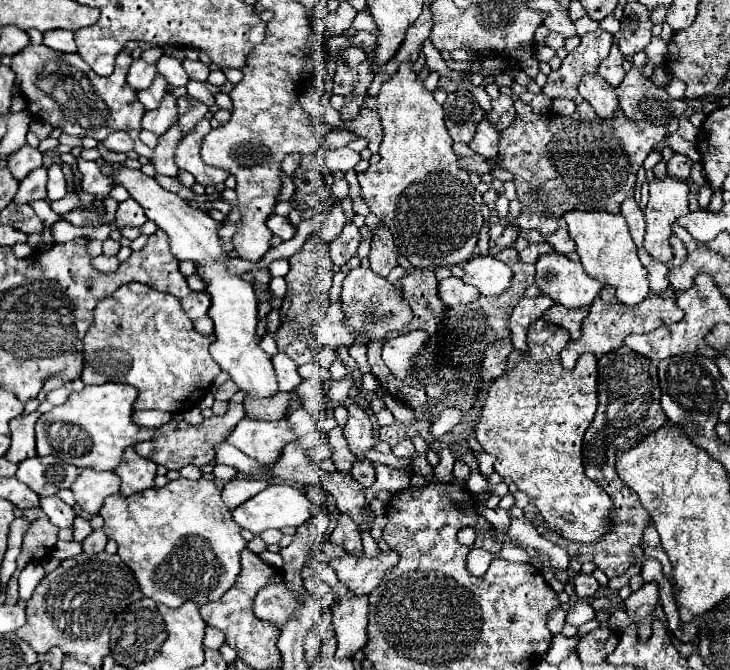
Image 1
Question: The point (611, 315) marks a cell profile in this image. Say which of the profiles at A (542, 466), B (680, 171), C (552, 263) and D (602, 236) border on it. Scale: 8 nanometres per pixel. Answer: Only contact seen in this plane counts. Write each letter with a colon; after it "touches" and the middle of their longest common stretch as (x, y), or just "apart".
A: touches (577, 359)
B: apart
C: touches (597, 295)
D: touches (620, 300)

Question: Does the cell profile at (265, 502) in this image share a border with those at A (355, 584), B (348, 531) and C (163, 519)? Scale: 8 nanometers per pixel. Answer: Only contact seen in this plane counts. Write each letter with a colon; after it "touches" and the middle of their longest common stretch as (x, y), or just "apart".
A: apart
B: apart
C: touches (234, 520)

